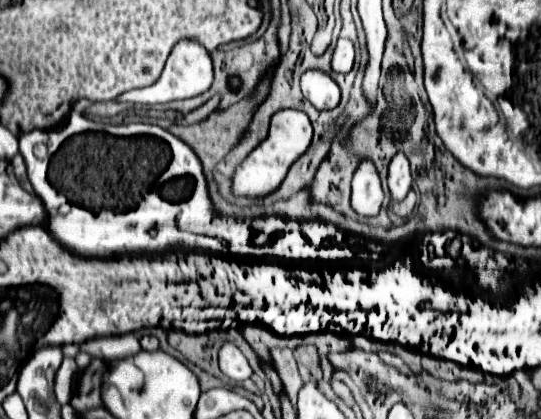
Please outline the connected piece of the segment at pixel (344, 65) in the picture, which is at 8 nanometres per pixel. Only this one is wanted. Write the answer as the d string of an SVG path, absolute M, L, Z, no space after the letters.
M339 39L333 55L333 71L349 73L355 63L355 45L351 39Z

